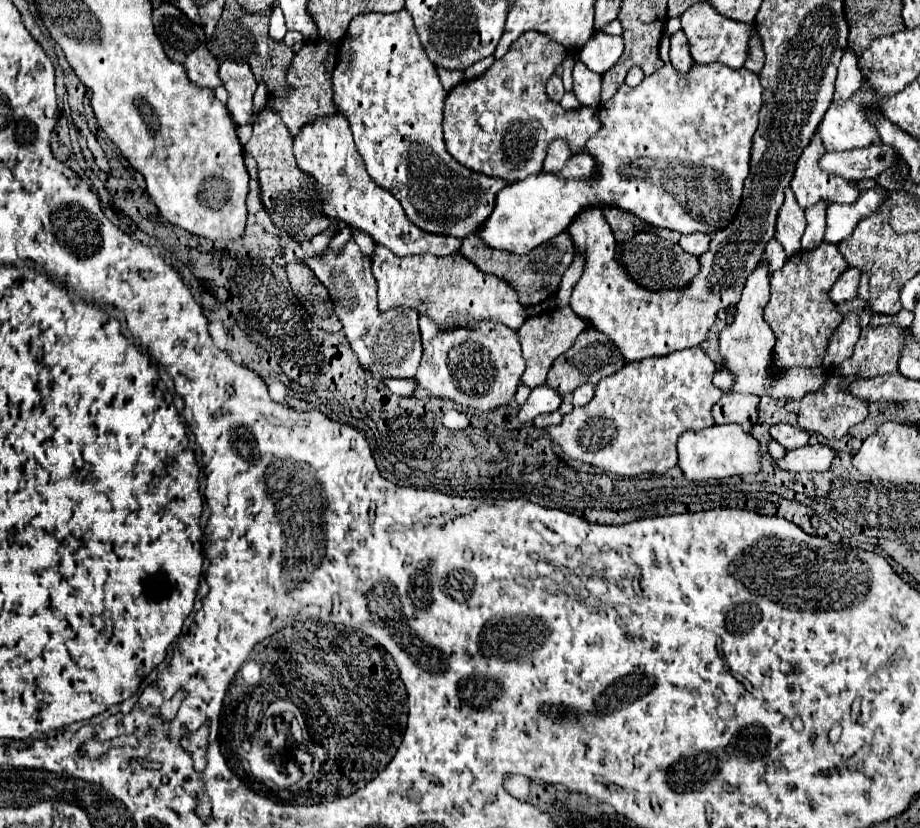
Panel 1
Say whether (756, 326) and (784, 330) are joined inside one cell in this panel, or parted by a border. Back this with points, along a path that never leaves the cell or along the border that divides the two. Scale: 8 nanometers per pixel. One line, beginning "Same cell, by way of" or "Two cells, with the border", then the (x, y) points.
Two cells, with the border (769, 301), (764, 309), (764, 319), (775, 333), (776, 342), (772, 349), (772, 356)

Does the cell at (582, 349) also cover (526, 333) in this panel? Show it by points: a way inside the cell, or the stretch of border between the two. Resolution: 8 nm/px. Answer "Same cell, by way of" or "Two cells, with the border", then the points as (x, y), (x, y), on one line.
Two cells, with the border (546, 384), (546, 377), (553, 362), (561, 354), (571, 349), (573, 342), (576, 342), (577, 336), (586, 328), (586, 325)

